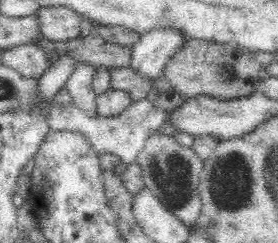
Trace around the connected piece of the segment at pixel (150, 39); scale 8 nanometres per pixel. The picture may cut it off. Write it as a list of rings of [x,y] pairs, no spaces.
[[[153,29],[147,32],[131,46],[128,67],[144,79],[154,80],[163,74],[166,63],[181,47],[184,38],[175,30]]]

